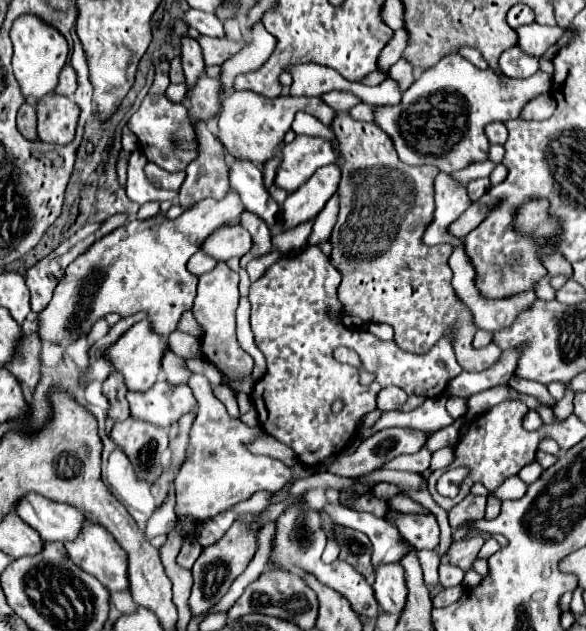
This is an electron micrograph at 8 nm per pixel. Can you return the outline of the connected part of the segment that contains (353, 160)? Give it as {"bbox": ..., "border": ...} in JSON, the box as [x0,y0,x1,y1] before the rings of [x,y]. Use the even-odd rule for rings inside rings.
{"bbox":[331,112,501,372],"border":[[[335,112],[331,130],[339,140],[339,150],[343,154],[341,162],[341,182],[339,182],[339,216],[331,234],[331,262],[341,272],[343,280],[339,286],[339,300],[343,310],[353,316],[359,316],[363,322],[385,322],[395,330],[395,344],[413,354],[425,354],[441,334],[451,326],[455,328],[455,352],[457,362],[465,372],[483,372],[491,368],[501,352],[495,344],[485,348],[473,348],[471,340],[477,332],[473,324],[471,310],[457,298],[451,286],[451,268],[447,264],[453,248],[449,244],[425,246],[421,236],[429,222],[433,220],[435,202],[433,202],[433,180],[439,174],[435,166],[407,166],[399,160],[393,140],[375,124],[353,120],[349,112]]]}

